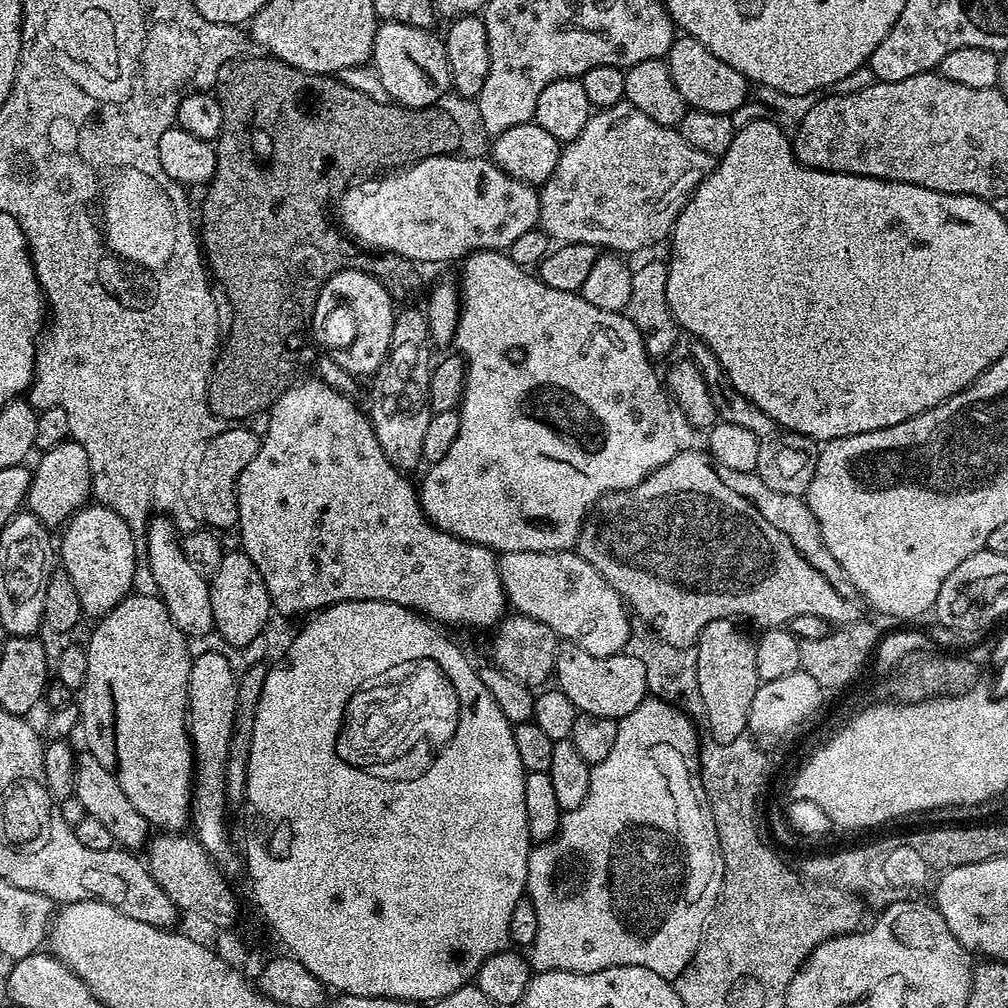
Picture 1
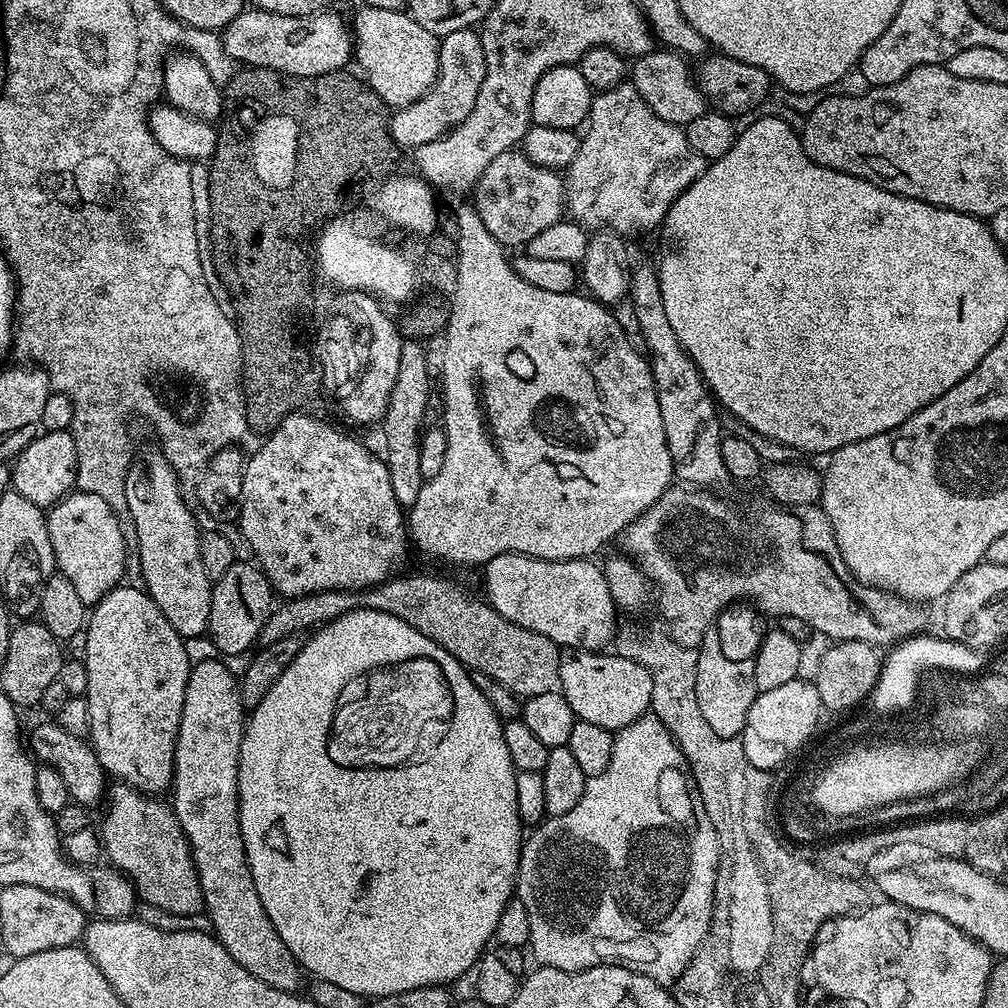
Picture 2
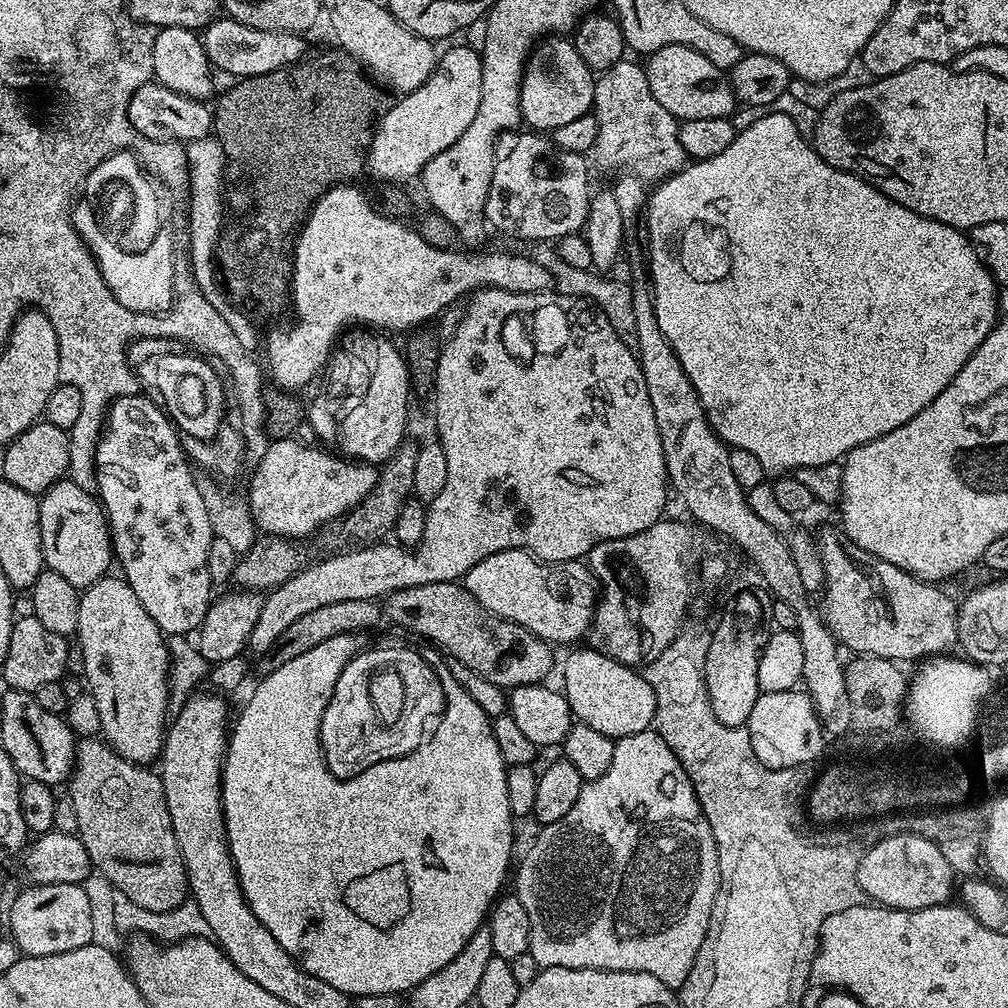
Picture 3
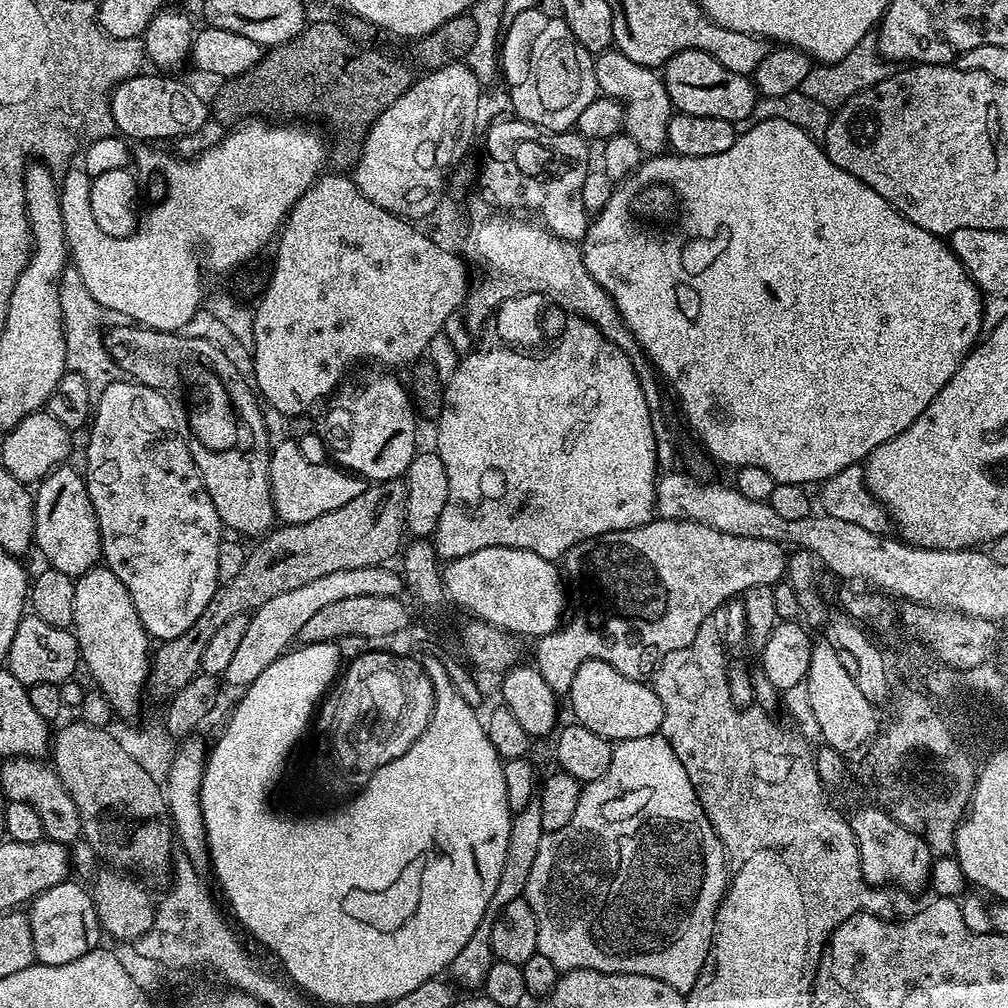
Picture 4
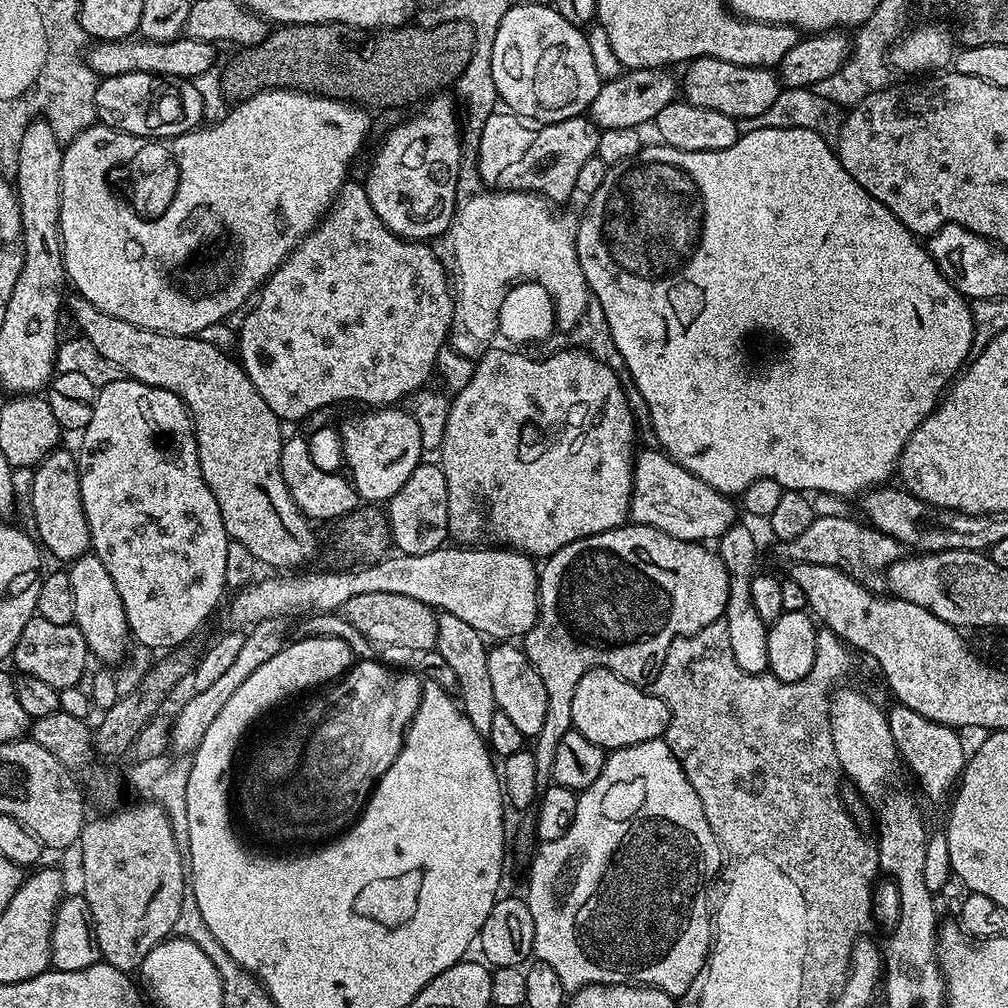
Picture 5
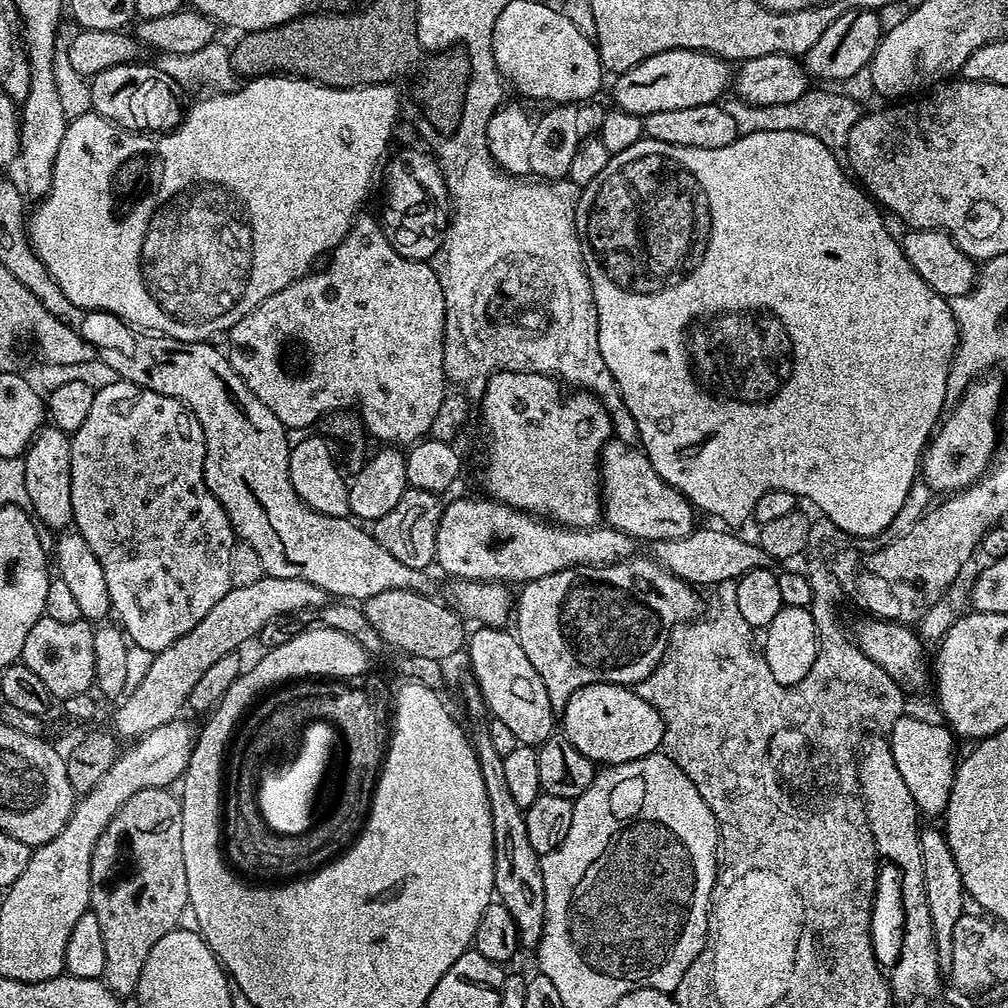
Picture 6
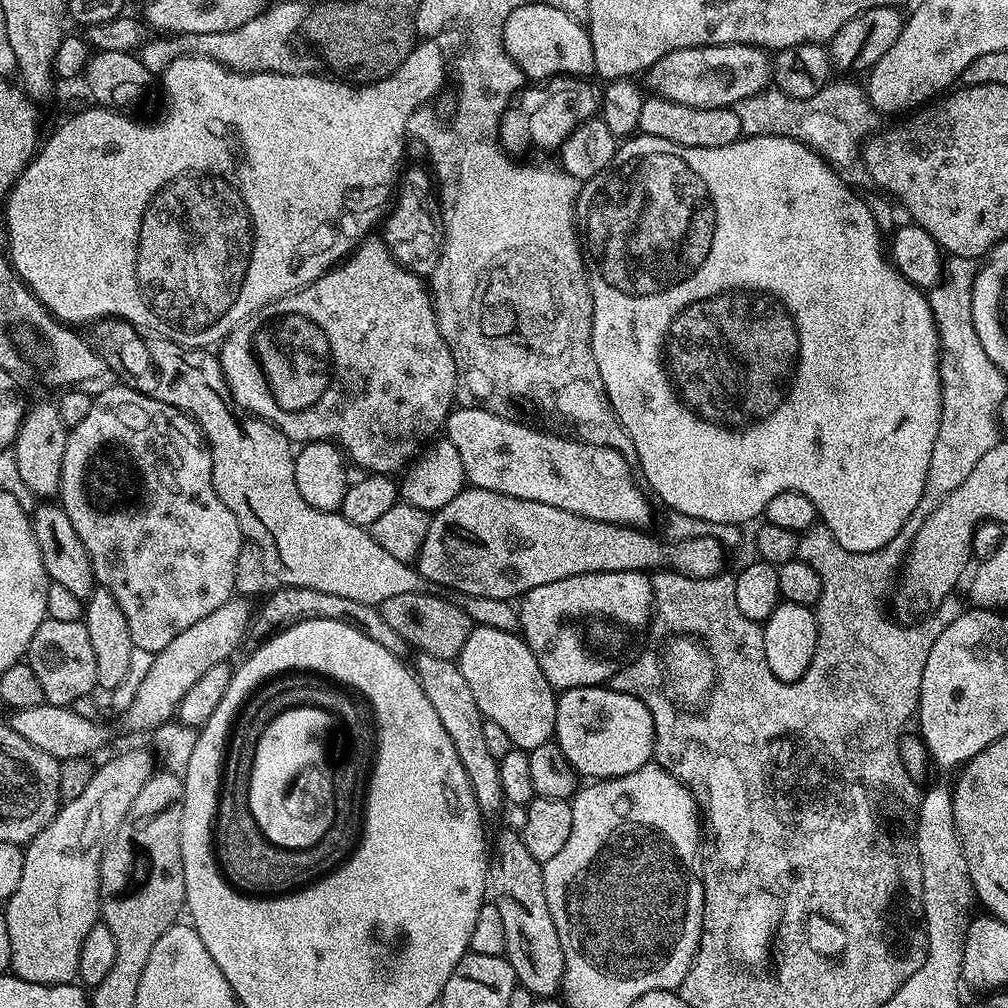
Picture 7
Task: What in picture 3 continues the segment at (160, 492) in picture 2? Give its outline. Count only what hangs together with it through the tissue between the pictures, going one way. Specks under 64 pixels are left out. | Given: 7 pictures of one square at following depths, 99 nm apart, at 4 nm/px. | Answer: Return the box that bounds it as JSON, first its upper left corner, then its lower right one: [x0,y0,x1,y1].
[95,394,214,637]

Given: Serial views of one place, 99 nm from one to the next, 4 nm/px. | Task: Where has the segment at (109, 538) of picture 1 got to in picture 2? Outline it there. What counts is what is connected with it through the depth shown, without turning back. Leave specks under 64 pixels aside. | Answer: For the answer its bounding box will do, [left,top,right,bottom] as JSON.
[46,491,130,606]

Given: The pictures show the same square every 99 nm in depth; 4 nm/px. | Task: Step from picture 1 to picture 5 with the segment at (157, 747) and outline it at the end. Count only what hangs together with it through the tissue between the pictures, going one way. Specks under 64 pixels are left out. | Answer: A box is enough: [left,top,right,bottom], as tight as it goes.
[67,554,130,662]

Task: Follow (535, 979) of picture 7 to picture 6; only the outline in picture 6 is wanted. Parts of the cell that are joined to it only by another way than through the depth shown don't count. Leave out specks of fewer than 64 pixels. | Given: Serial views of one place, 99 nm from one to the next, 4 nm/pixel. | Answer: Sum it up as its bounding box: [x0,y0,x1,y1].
[470,727,544,949]

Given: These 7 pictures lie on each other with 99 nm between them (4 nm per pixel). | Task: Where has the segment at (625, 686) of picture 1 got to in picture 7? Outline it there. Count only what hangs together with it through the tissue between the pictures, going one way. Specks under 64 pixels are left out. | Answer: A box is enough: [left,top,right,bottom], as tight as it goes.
[554,686,656,781]

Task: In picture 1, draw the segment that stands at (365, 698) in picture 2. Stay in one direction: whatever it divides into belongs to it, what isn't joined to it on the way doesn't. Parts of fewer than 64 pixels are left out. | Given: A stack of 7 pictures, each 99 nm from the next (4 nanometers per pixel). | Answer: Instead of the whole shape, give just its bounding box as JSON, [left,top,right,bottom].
[336,658,459,780]

